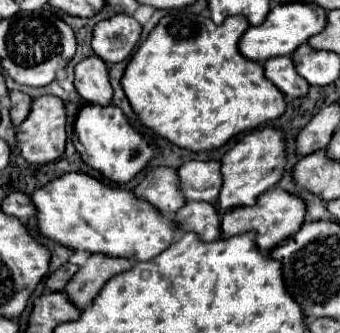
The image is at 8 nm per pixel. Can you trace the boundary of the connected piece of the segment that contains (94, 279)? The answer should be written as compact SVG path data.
M92 254L86 264L70 278L64 294L78 310L86 310L102 286L116 274L130 270L132 264L126 258L106 258L102 254Z

